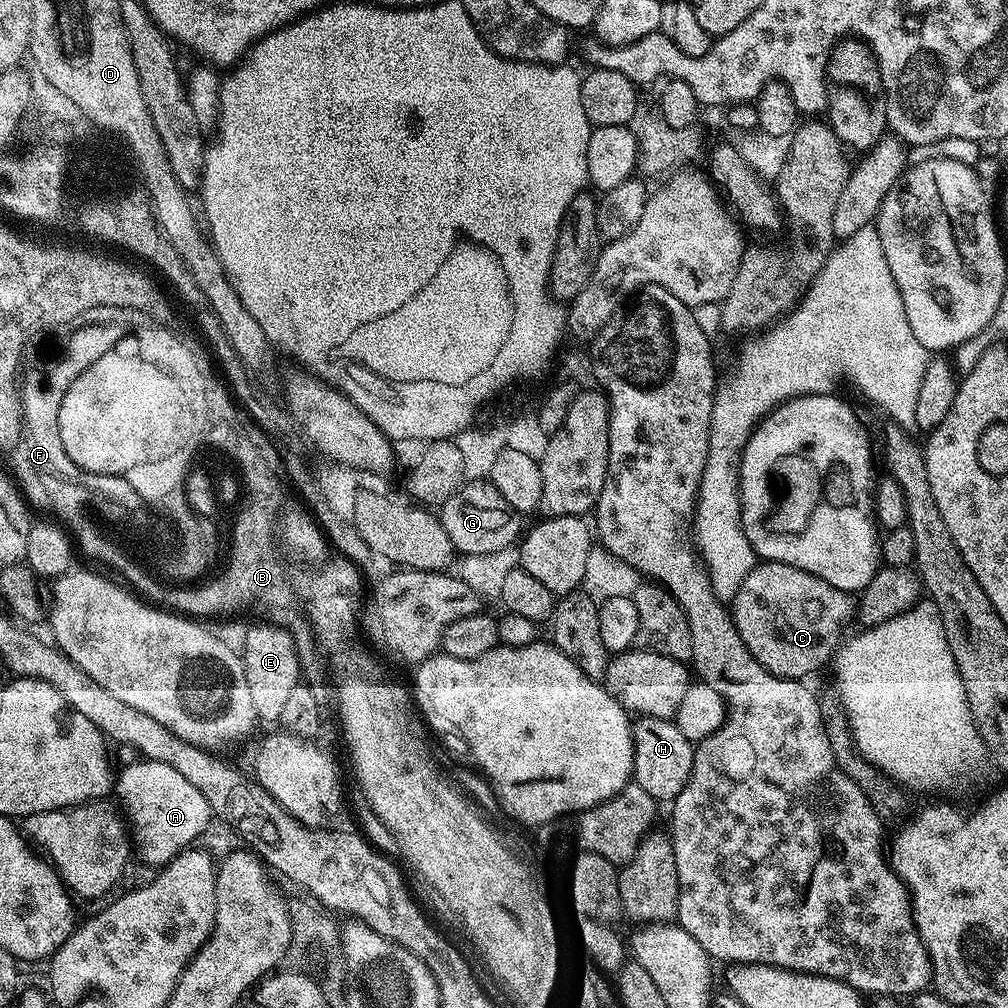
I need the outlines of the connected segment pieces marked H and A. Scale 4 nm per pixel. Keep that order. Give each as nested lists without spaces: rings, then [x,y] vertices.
[[[641,716],[635,721],[633,743],[636,745],[634,780],[658,802],[671,802],[692,777],[692,763],[696,758],[694,744],[686,738],[672,720]]]
[[[143,758],[137,761],[137,764],[126,765],[121,772],[119,769],[114,780],[114,796],[120,799],[119,807],[134,837],[135,851],[136,848],[140,851],[146,863],[163,866],[179,852],[191,849],[214,817],[206,798],[202,798],[202,794],[198,794],[198,790],[194,790],[178,770],[166,766],[166,762]]]

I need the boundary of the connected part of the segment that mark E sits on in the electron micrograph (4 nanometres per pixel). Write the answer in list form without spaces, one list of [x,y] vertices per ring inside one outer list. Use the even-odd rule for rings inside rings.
[[[260,622],[257,623],[257,628],[252,628],[248,633],[244,636],[244,652],[242,648],[242,659],[244,662],[244,673],[246,674],[246,686],[250,686],[250,702],[254,702],[254,710],[256,711],[256,719],[257,721],[263,722],[264,720],[268,724],[275,725],[277,721],[279,721],[280,715],[282,714],[282,709],[286,707],[286,701],[290,699],[290,690],[294,690],[296,685],[301,683],[302,675],[300,668],[300,660],[297,656],[296,645],[294,643],[293,637],[289,635],[285,629],[277,626],[273,626],[268,622]]]

